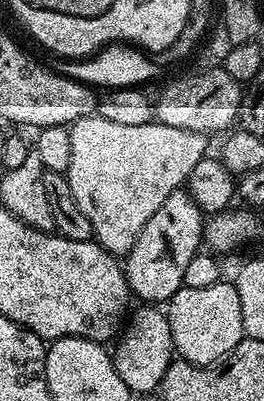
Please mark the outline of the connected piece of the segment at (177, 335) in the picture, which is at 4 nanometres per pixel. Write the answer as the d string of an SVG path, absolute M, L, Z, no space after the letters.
M221 281L205 289L184 287L165 304L169 329L172 330L174 354L198 367L209 367L226 359L245 338L241 321L241 297L237 297L234 282Z

